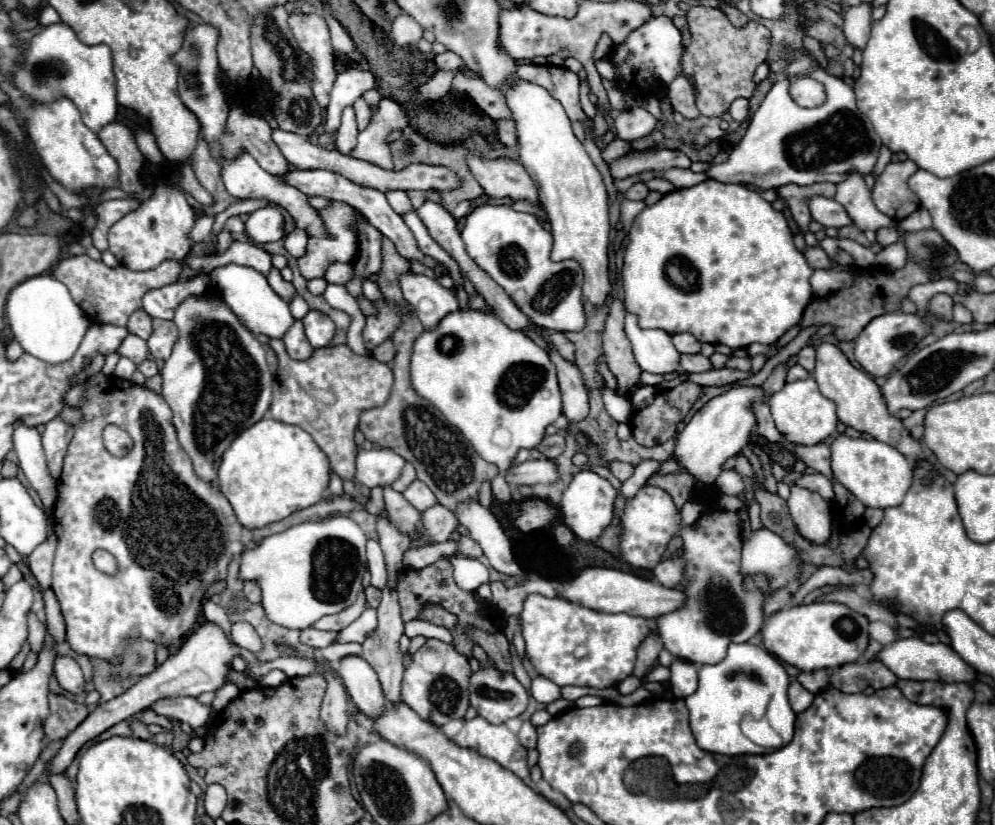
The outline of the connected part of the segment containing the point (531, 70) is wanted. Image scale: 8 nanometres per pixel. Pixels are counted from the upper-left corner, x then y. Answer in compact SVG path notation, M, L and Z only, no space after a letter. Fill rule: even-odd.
M521 64L517 68L517 76L523 80L541 84L551 96L555 96L563 104L563 108L571 120L585 122L587 116L579 104L579 78L577 78L577 74L573 74L571 70L567 70L563 66Z

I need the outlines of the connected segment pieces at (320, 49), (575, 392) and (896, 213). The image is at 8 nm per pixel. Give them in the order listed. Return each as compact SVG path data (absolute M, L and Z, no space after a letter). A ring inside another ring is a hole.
M289 12L289 26L301 46L303 52L307 52L313 58L315 68L315 82L313 82L313 94L321 108L329 104L329 92L335 82L335 58L329 38L329 28L325 18L317 14L297 14Z
M551 348L549 356L553 364L557 366L559 388L561 388L561 398L563 398L563 416L567 418L569 424L577 424L589 414L589 398L587 398L583 374L577 366L561 358L561 354L555 348Z
M913 160L891 162L875 180L873 202L893 220L903 220L919 208L917 196L907 186L907 180L913 172L917 172L917 164L913 164Z

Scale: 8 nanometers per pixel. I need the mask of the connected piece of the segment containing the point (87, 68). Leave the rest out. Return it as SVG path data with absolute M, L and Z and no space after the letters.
M63 22L45 26L29 40L21 58L21 66L13 76L13 84L33 102L49 104L59 98L69 98L79 108L85 126L93 132L99 132L117 116L111 50L105 44L83 44L73 28Z

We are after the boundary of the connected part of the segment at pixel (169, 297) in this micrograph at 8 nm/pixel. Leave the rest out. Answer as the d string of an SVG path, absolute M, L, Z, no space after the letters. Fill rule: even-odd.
M199 274L199 276L191 278L189 282L173 282L173 284L167 284L163 288L149 290L143 296L145 312L151 318L171 320L173 318L173 312L181 304L181 300L185 300L191 294L203 294L209 286L211 286L209 276Z

